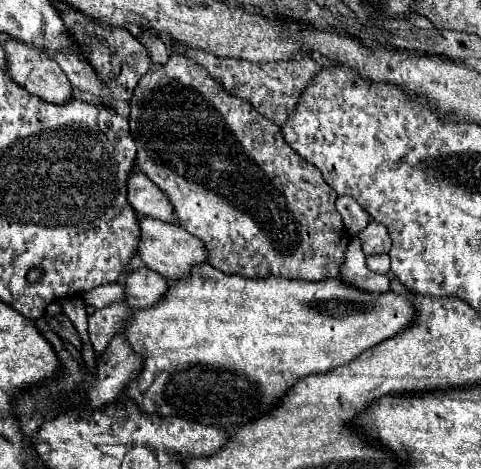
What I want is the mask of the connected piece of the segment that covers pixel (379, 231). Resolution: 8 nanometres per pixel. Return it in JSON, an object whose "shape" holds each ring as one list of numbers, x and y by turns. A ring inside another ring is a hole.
{"shape":[[368,222,368,226,354,234,354,239,359,238,362,242,363,254,366,256,372,256,372,254,388,254,390,252,390,246,392,246,392,240,388,236,388,228,380,222]]}

